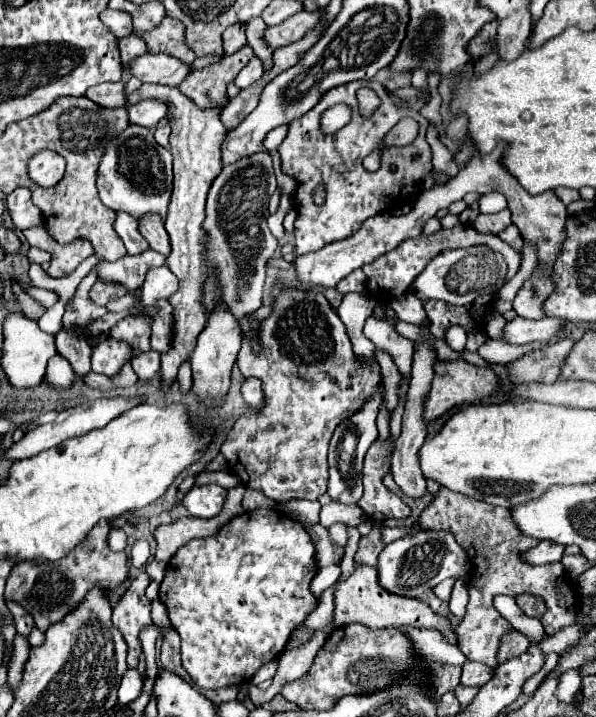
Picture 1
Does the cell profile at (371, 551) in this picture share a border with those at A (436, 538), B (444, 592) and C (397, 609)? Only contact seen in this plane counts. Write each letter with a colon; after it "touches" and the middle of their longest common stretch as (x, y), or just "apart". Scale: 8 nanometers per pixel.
A: touches (378, 555)
B: apart
C: touches (366, 564)

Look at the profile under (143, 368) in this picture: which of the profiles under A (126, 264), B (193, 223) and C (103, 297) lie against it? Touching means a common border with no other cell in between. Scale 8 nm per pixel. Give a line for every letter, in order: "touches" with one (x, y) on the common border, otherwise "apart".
A: apart
B: touches (159, 362)
C: apart

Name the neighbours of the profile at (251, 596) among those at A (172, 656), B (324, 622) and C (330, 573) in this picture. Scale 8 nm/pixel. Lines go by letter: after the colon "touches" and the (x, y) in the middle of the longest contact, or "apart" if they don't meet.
A: touches (181, 655)
B: touches (310, 613)
C: touches (310, 587)

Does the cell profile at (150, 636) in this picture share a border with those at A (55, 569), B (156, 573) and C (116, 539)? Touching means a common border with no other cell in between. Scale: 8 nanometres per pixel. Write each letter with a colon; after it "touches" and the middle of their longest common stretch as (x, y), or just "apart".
A: apart
B: apart
C: apart

